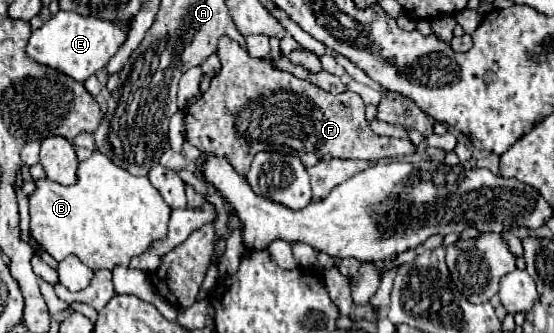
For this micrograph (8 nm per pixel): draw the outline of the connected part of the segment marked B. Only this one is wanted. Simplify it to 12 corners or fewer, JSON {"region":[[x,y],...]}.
{"region":[[100,151],[36,179],[30,233],[56,261],[130,265],[170,207]]}

